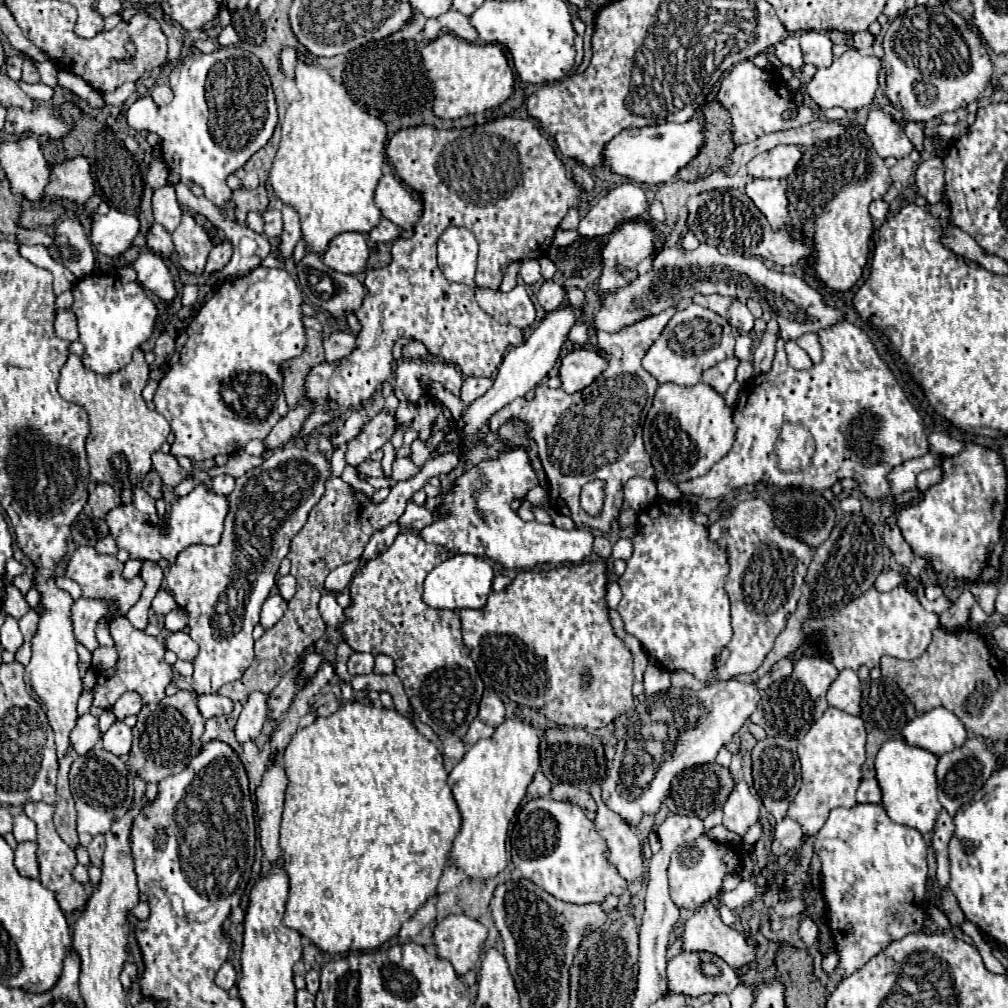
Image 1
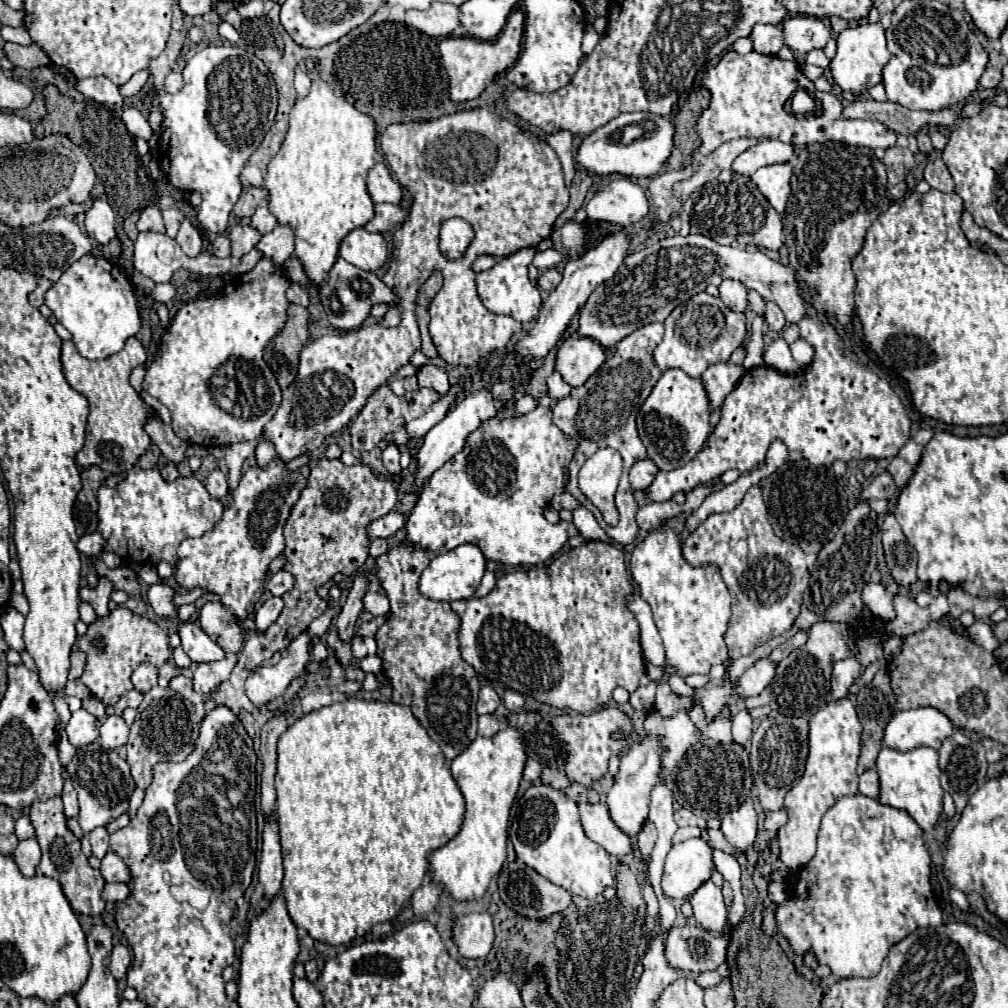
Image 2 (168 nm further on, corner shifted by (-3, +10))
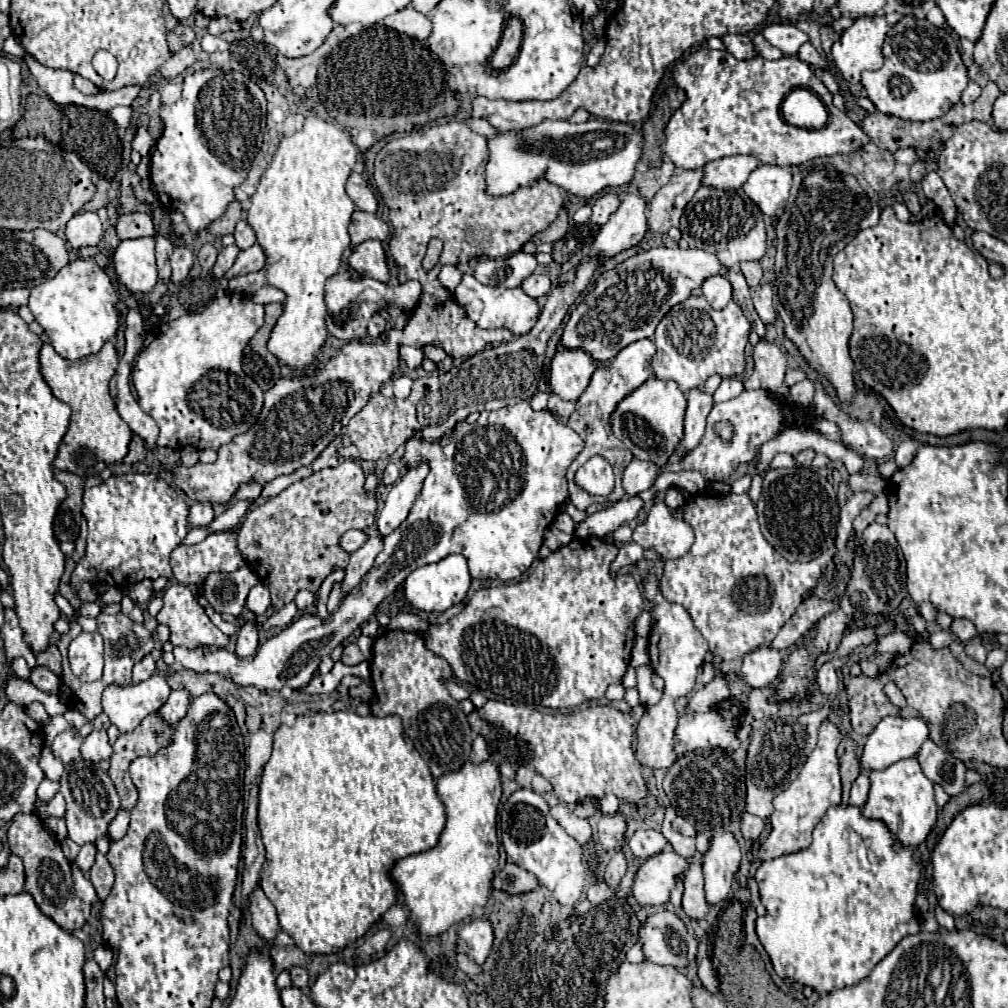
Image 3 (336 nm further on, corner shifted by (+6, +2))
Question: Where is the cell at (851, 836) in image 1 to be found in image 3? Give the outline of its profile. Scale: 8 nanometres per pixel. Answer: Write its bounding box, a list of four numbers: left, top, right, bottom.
[754,805,922,993]

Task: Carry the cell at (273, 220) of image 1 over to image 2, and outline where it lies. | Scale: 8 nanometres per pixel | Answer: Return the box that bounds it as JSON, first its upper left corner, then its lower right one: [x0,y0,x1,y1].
[249,205,277,235]

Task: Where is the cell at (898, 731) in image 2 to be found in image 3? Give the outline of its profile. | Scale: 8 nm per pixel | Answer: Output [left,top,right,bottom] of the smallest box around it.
[862,717,928,769]

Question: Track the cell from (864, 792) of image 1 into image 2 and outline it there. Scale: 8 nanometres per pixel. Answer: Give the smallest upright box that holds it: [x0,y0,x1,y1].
[859,769,879,799]

